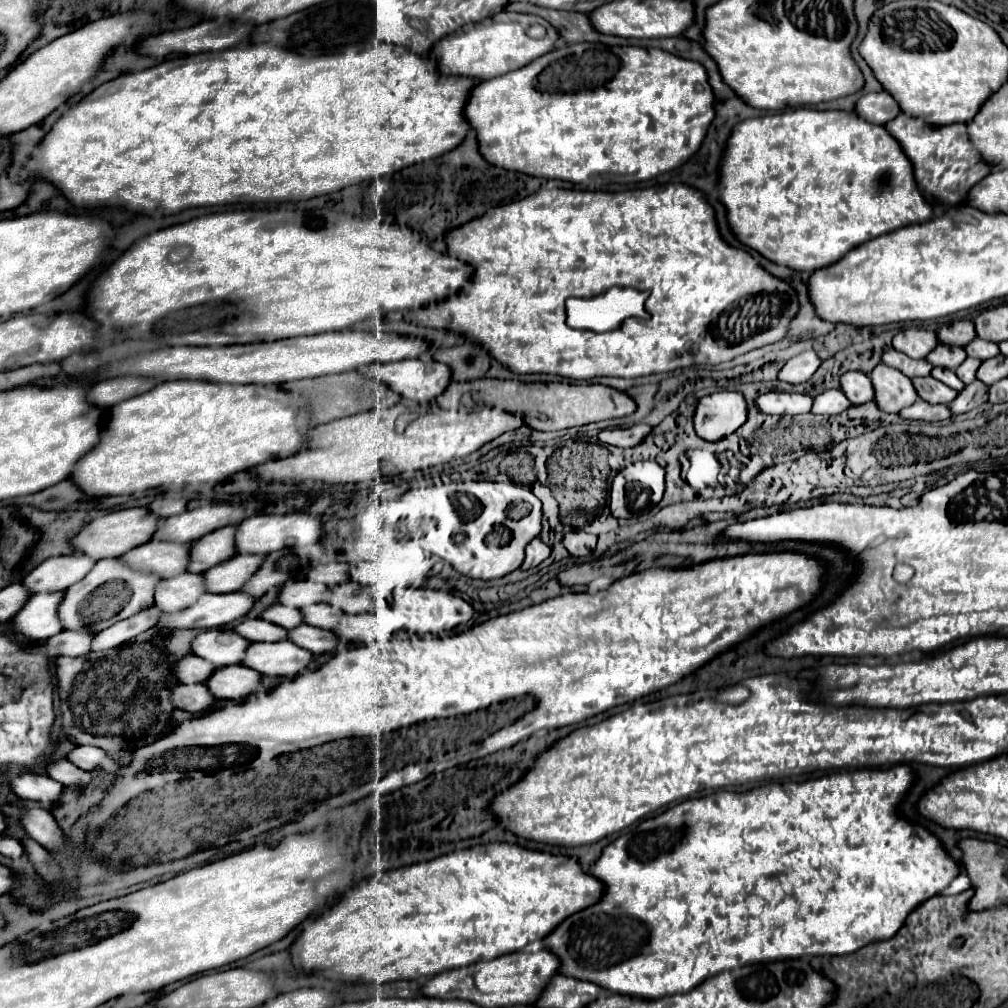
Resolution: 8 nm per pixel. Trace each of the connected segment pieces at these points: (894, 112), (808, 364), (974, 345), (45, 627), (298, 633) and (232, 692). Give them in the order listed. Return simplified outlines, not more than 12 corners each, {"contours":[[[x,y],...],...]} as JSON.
{"contours":[[[891,93],[863,95],[855,113],[885,125],[901,109]],[[805,351],[785,363],[779,379],[801,385],[821,365],[815,351]],[[973,339],[965,345],[969,357],[991,359],[999,355],[993,341]],[[65,591],[31,595],[13,629],[33,641],[61,633]],[[305,625],[289,639],[311,653],[331,653],[341,639],[327,629]],[[221,667],[207,681],[217,699],[237,703],[265,691],[261,673]]]}

